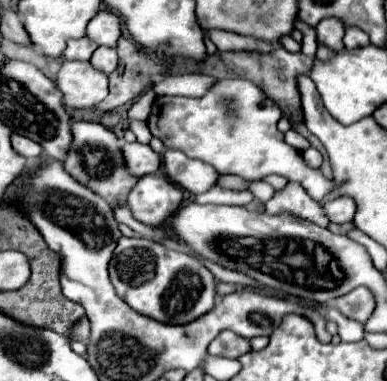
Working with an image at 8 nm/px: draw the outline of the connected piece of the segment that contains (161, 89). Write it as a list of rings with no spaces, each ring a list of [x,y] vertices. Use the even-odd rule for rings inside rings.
[[[183,74],[163,78],[153,86],[157,96],[203,96],[217,80],[203,74]]]

